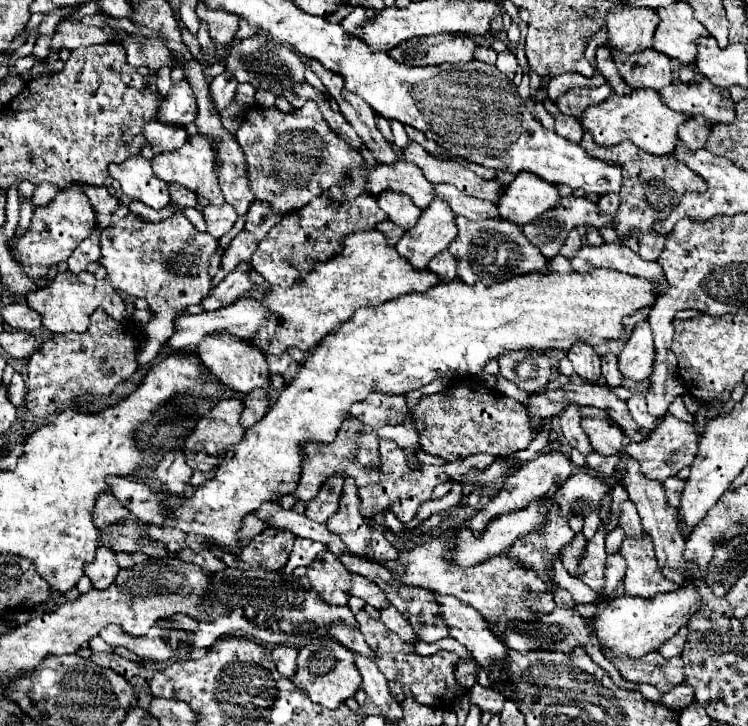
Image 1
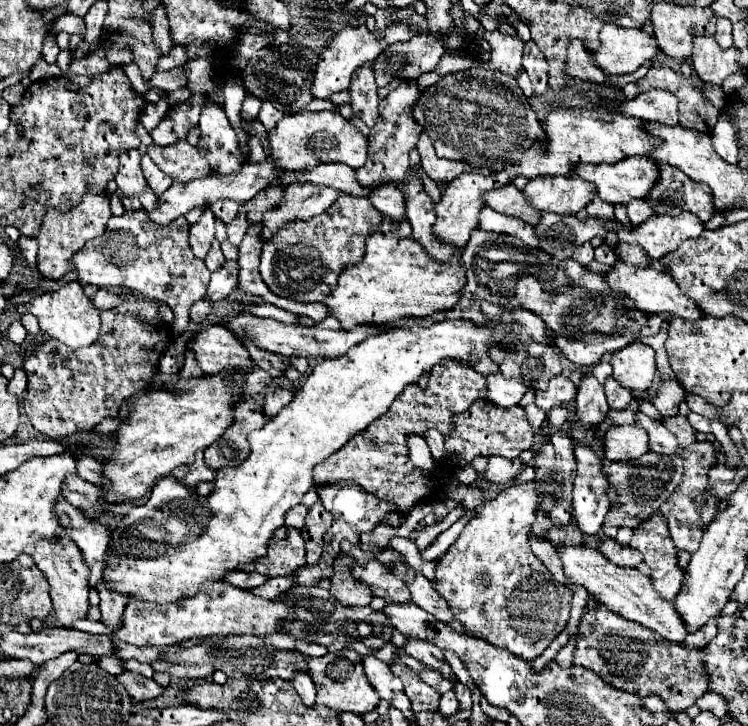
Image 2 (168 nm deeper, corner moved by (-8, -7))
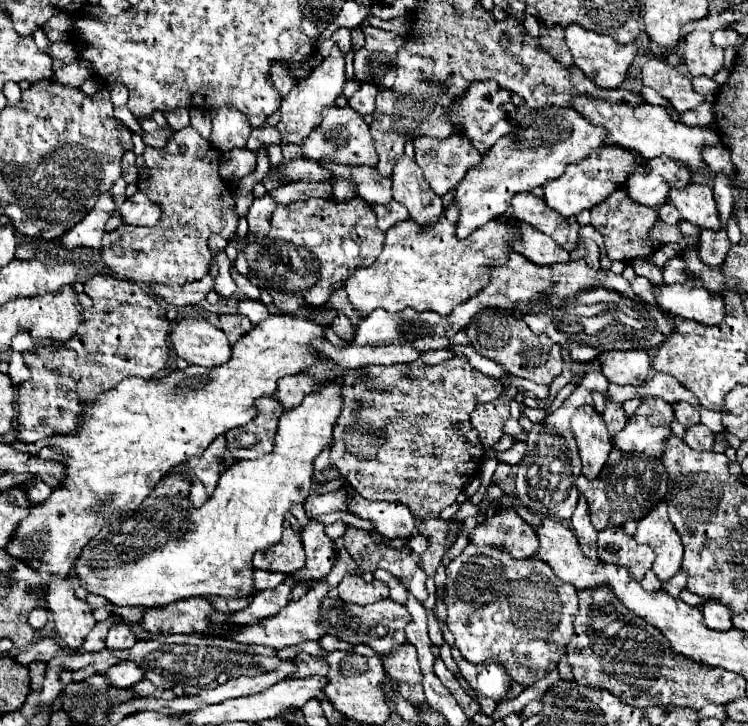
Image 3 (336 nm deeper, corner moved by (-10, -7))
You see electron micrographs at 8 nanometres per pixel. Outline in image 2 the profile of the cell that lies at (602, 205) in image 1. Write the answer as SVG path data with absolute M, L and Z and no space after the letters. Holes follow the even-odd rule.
M634 199L630 205L626 205L628 209L628 217L632 221L632 225L638 225L638 223L646 223L646 219L652 219L656 217L658 213L654 209L650 209L648 203L644 203L642 199Z

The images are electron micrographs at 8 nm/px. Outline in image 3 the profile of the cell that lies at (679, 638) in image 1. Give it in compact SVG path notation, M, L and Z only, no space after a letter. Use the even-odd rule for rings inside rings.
M710 601L702 607L704 625L712 631L728 631L732 627L732 613L720 601Z

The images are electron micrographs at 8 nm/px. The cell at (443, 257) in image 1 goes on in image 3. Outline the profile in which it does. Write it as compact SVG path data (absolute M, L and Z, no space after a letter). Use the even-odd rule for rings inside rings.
M406 155L400 157L394 165L392 191L394 201L402 203L418 225L432 227L442 217L442 199L428 187L420 167Z

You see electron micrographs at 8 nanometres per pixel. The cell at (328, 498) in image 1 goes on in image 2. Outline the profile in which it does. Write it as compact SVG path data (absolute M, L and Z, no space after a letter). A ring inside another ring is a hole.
M320 503L312 505L306 517L306 525L302 527L302 537L306 541L306 565L318 563L324 543L322 537L330 525L332 525L332 515L326 513L326 509L320 507Z

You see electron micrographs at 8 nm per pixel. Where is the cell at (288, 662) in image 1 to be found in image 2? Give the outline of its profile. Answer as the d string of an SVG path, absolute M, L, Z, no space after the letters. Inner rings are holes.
M296 673L296 677L292 679L292 685L296 689L296 693L300 695L302 703L306 707L316 707L316 689L314 689L314 683L310 679L308 673Z

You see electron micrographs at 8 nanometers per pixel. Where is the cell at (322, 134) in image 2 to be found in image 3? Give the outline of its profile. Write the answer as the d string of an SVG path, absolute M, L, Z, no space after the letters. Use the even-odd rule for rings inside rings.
M324 107L322 111L322 123L318 127L312 129L312 133L300 143L302 155L306 159L314 161L332 161L338 165L348 165L348 167L356 167L356 165L376 165L378 163L378 155L374 151L374 143L372 143L372 135L368 125L364 123L364 119L350 107Z

